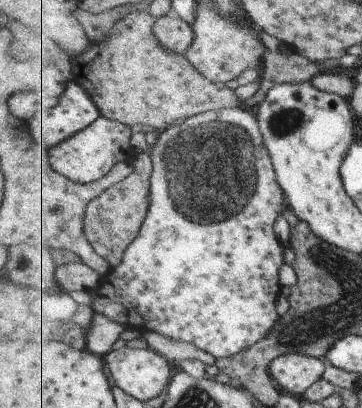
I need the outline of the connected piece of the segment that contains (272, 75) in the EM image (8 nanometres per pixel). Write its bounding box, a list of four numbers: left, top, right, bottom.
[241,52,341,108]

